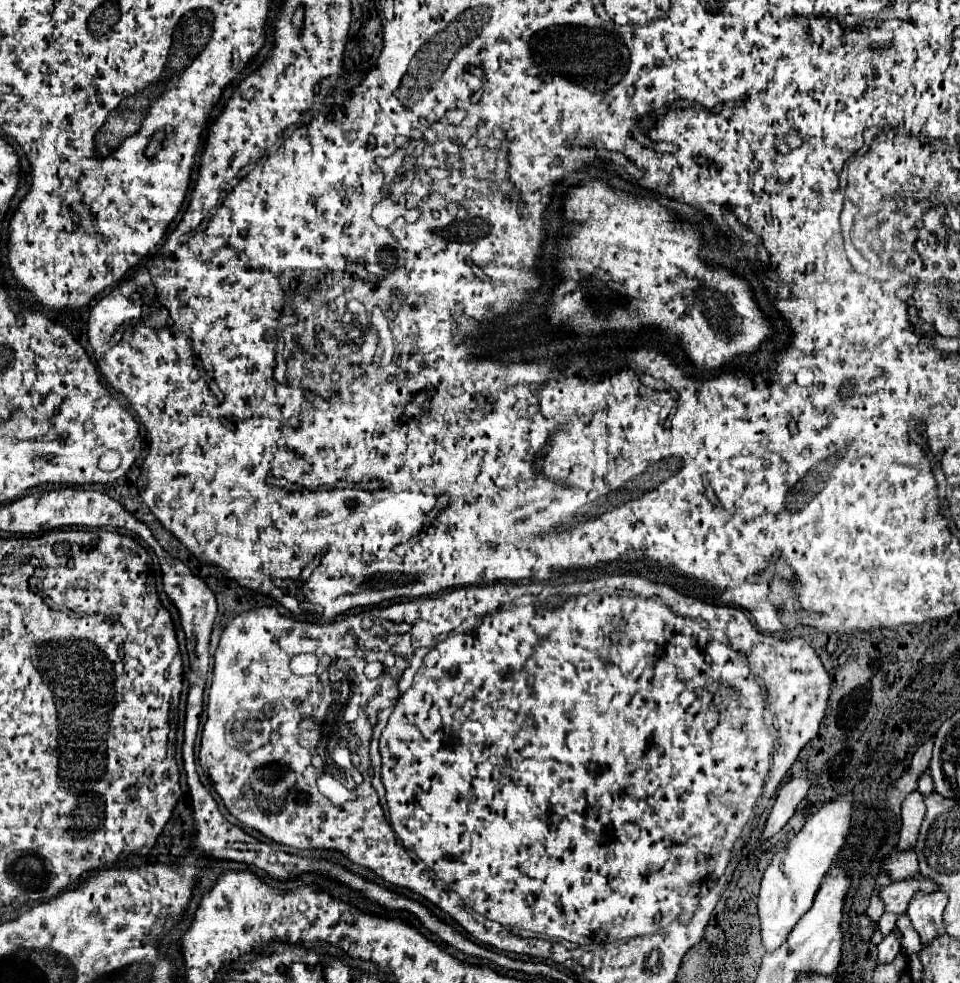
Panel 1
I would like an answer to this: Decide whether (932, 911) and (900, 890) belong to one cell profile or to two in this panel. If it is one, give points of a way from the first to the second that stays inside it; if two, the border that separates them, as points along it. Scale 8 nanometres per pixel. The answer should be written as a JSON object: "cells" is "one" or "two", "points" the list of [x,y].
{"cells":"two","points":[[905,913],[908,908],[908,903],[912,900],[912,897],[918,891],[933,893],[934,891],[939,890]]}

